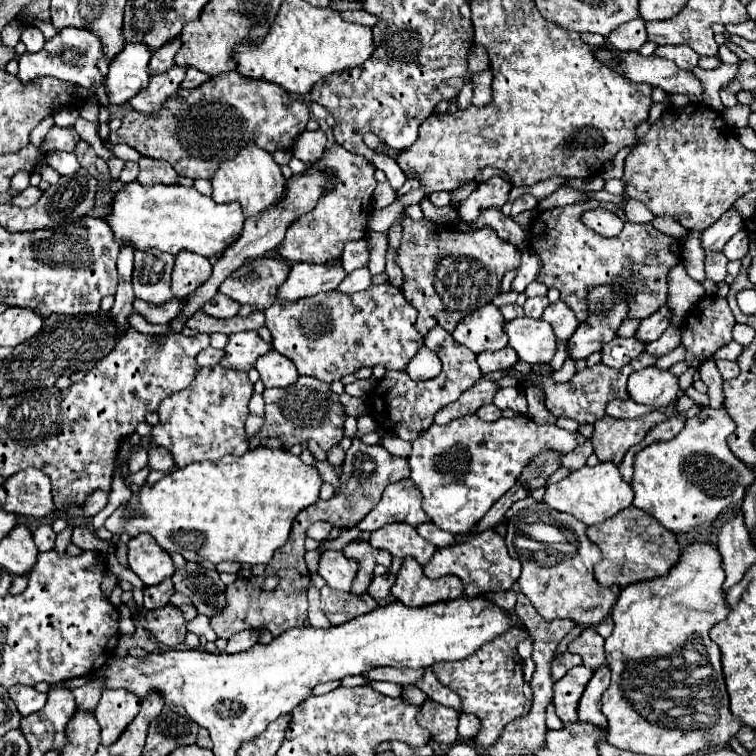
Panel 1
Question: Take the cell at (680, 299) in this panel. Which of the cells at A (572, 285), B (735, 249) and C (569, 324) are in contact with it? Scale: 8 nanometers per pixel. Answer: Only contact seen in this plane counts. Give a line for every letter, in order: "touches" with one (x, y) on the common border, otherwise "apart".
A: touches (667, 281)
B: apart
C: apart

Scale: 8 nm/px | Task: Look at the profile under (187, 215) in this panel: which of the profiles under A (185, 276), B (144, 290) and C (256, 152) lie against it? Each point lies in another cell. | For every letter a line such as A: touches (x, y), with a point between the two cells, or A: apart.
A: touches (192, 252)
B: touches (156, 249)
C: touches (229, 202)

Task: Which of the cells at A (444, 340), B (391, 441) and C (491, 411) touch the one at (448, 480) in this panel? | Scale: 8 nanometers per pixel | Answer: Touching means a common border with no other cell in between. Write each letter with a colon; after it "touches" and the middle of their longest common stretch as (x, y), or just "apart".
A: touches (421, 432)
B: touches (411, 450)
C: touches (487, 420)

